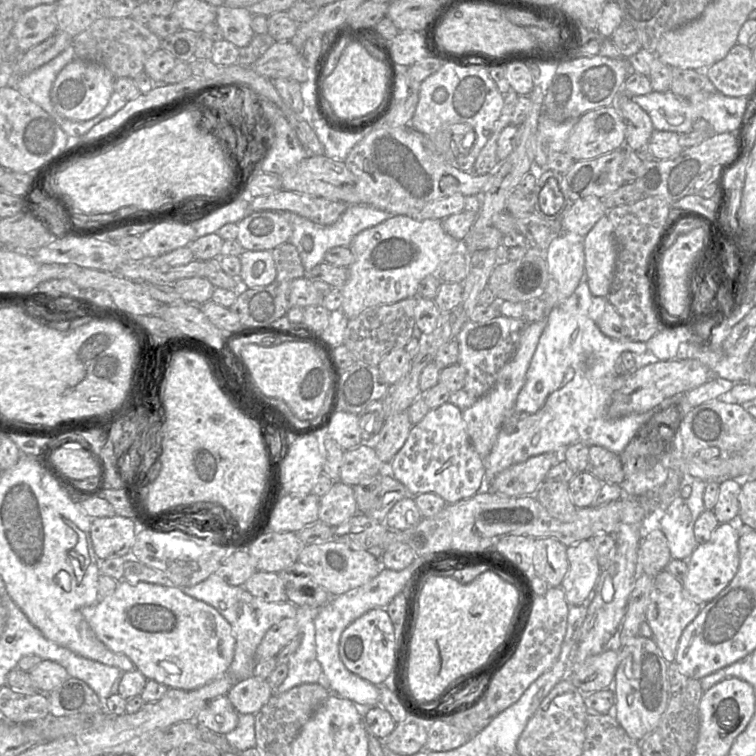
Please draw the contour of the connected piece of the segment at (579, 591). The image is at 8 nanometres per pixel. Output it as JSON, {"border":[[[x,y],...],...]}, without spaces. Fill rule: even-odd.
{"border":[[[591,540],[567,547],[568,571],[561,587],[570,606],[586,605],[600,574]]]}

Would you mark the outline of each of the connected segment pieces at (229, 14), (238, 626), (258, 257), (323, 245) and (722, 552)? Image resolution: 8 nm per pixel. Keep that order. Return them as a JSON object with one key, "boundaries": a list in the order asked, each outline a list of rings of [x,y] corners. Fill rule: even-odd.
{"boundaries":[[[[221,5],[217,7],[216,23],[222,30],[225,40],[236,47],[245,47],[253,39],[255,33],[251,27],[253,15],[248,8],[229,7]]],[[[215,573],[193,587],[178,587],[181,591],[215,608],[231,625],[235,638],[235,653],[228,674],[234,682],[252,676],[256,665],[256,650],[268,629],[284,618],[293,618],[297,606],[289,602],[266,602],[253,596],[243,586],[230,586]]],[[[244,250],[239,258],[241,262],[239,289],[268,286],[274,282],[277,272],[270,250]]],[[[348,205],[341,217],[331,225],[321,225],[290,211],[277,211],[289,222],[292,235],[288,242],[294,245],[300,255],[305,270],[311,270],[324,261],[325,253],[336,246],[349,246],[353,238],[361,231],[374,227],[393,215],[382,209],[365,205]]],[[[738,521],[719,524],[709,541],[698,544],[686,560],[688,570],[682,584],[691,599],[697,600],[701,604],[710,602],[729,585],[736,575],[740,563],[738,549],[740,526],[746,528],[743,524],[738,525]]]]}

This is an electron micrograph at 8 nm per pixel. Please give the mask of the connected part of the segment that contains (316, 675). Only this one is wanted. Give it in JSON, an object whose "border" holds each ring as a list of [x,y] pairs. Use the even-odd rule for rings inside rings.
{"border":[[[314,621],[302,628],[302,641],[288,662],[288,674],[273,694],[281,694],[302,684],[319,684],[329,689],[329,681],[317,660]]]}

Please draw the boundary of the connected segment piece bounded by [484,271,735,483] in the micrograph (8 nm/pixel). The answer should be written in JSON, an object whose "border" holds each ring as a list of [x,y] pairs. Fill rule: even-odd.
{"border":[[[584,271],[574,293],[550,310],[547,325],[530,362],[526,382],[501,425],[495,445],[484,457],[486,483],[506,468],[530,457],[548,452],[562,454],[567,447],[579,443],[589,447],[601,446],[620,455],[659,410],[672,404],[680,411],[687,405],[696,407],[732,390],[735,383],[713,376],[705,384],[678,397],[674,403],[663,402],[648,412],[609,418],[607,408],[616,392],[610,390],[610,380],[617,375],[618,358],[624,351],[642,355],[648,349],[644,342],[616,340],[601,332],[597,323],[607,301],[607,298],[591,293]]]}

